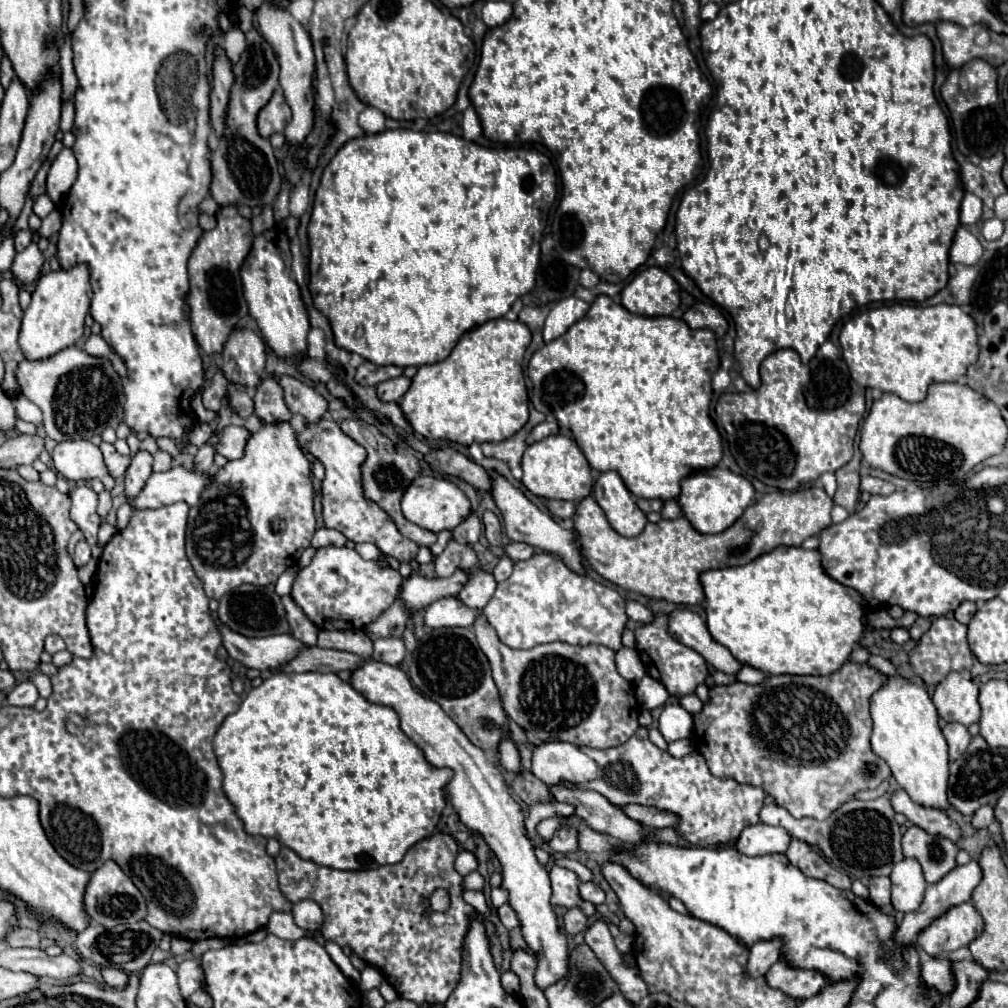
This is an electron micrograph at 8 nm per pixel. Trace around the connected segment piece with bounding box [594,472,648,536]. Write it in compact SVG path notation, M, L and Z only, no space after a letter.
M602 472L594 484L594 498L606 512L612 528L622 536L638 536L646 526L646 514L636 506L630 490L616 472Z

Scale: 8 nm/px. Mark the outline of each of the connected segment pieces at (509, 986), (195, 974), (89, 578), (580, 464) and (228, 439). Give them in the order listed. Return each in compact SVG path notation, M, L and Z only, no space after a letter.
M512 970L502 972L500 982L502 982L502 988L504 988L508 994L518 994L518 990L520 990L520 980L518 980L518 976L516 976Z
M184 960L178 968L178 980L180 980L180 992L182 992L184 1000L188 1000L188 996L192 992L202 988L204 974L202 974L200 964L196 960Z
M92 558L88 564L78 569L78 577L84 585L91 584L96 576L98 559Z
M548 436L542 438L534 444L530 444L524 452L522 458L522 484L540 498L546 500L570 500L570 502L580 502L592 492L592 474L590 474L590 464L578 444L572 438L566 436Z
M230 424L220 432L220 442L216 446L216 452L226 456L228 460L240 458L244 454L244 444L246 444L248 436L250 436L250 432L246 428Z

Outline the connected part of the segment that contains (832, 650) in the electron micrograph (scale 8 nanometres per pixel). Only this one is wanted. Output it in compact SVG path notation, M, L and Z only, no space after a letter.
M778 546L756 560L722 570L708 570L700 576L706 594L706 624L716 642L726 646L732 656L766 674L814 674L828 676L842 668L856 644L864 636L864 600L836 580L826 576L818 564L818 550L804 550L800 546Z

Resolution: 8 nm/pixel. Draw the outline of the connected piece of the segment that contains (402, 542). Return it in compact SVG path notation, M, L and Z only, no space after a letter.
M326 414L318 424L312 424L302 434L298 434L298 440L326 468L326 476L322 480L322 516L326 528L342 532L354 544L372 542L384 556L396 558L398 562L414 560L420 546L414 544L410 538L404 538L398 532L396 524L390 520L390 516L386 516L386 512L382 512L378 504L362 496L362 460L366 460L366 450L358 442L350 440L350 436L340 430L340 426L332 420L330 414Z

